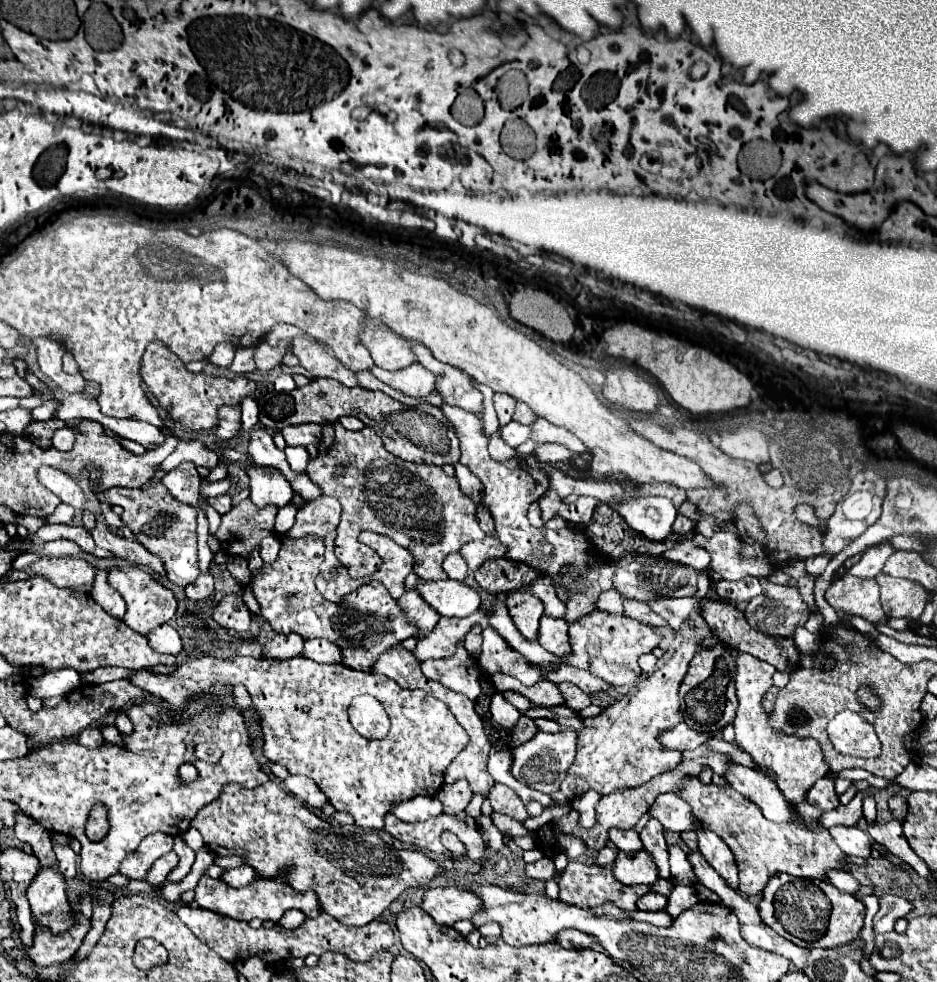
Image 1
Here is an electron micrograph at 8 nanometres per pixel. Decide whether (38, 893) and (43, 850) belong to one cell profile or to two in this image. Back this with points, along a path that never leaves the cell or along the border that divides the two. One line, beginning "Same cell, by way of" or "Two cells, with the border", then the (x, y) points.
Two cells, with the border (42, 867), (51, 867), (60, 871)

